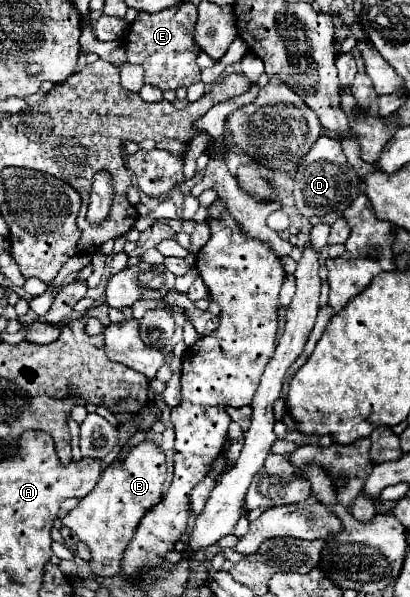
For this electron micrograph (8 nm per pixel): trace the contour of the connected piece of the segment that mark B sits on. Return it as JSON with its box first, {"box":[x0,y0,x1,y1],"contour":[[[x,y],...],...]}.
{"box":[61,441,165,577],"contour":[[[143,441],[133,447],[125,459],[115,459],[103,471],[95,489],[61,519],[63,525],[75,531],[89,547],[91,559],[87,565],[95,577],[113,577],[119,571],[123,551],[129,545],[141,515],[145,515],[145,511],[149,511],[149,507],[153,507],[163,495],[161,487],[165,483],[165,473],[165,455],[159,445]]]}

